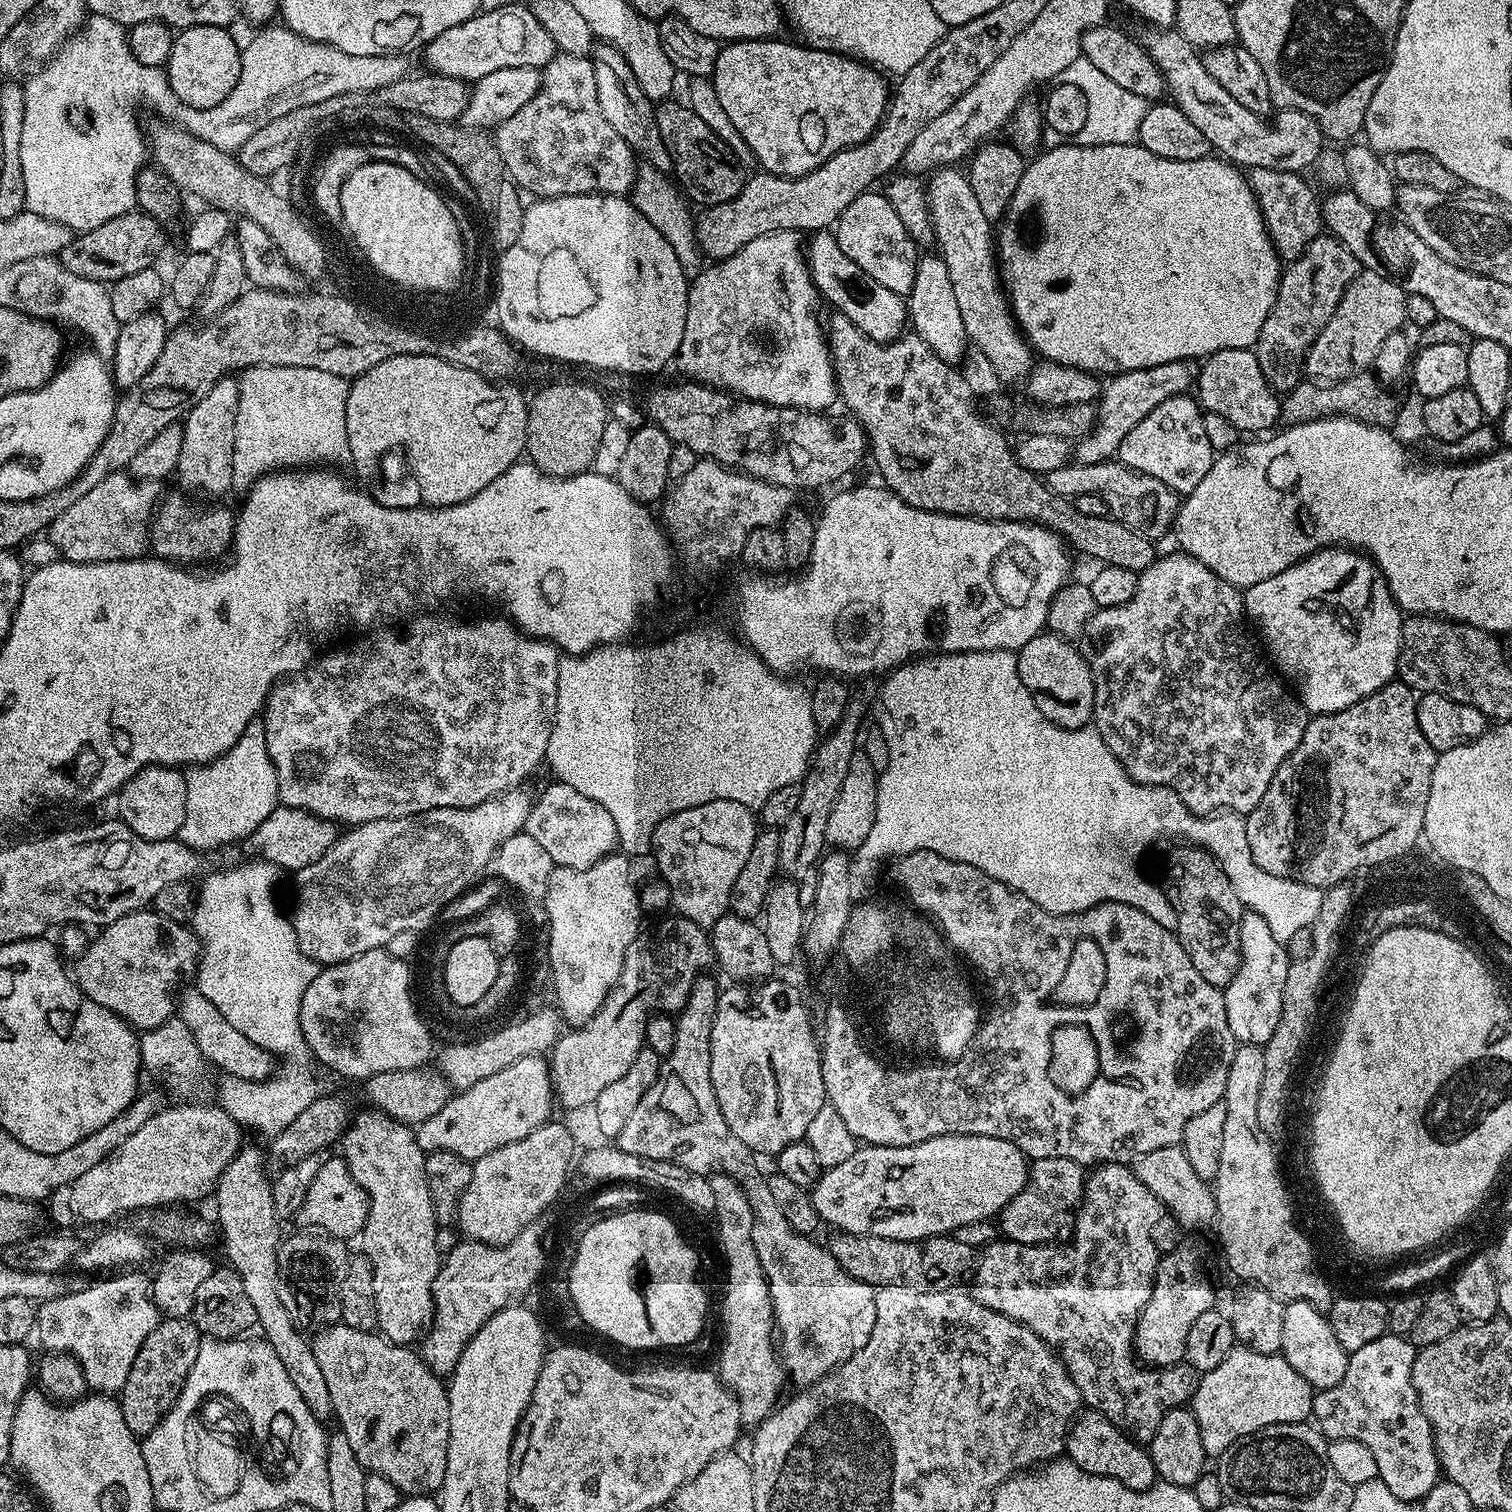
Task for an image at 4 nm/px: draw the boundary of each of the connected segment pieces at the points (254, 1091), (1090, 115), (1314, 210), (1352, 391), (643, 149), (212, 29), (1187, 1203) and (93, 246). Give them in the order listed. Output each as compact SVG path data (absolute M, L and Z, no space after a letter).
M221 1079L221 1084L216 1088L217 1098L215 1097L218 1107L226 1110L226 1114L230 1114L230 1118L234 1118L245 1129L254 1128L258 1132L265 1132L265 1137L268 1138L277 1136L286 1130L286 1126L290 1126L290 1122L294 1122L294 1118L298 1118L298 1114L302 1114L302 1110L306 1110L306 1106L310 1106L310 1102L318 1095L318 1089L308 1080L276 1079Z
M1083 58L1070 62L1066 70L1062 70L1059 79L1068 81L1082 88L1087 99L1086 126L1074 137L1075 143L1081 146L1106 146L1107 144L1134 144L1139 141L1142 118L1146 118L1150 107L1149 101L1138 94L1130 94L1123 86L1117 86L1094 62Z
M1250 168L1246 175L1248 185L1256 195L1264 228L1281 261L1291 262L1304 255L1306 246L1310 246L1322 232L1321 201L1316 200L1315 190L1303 180L1299 171Z
M1362 371L1356 376L1332 382L1301 382L1283 397L1280 420L1285 425L1305 424L1324 416L1349 416L1367 424L1392 426L1396 420L1396 400L1375 375Z
M597 43L590 53L594 66L594 82L598 82L598 106L602 106L602 115L626 142L643 163L649 164L665 174L672 172L672 159L666 150L666 142L662 142L662 134L658 134L656 108L653 101L642 94L642 86L634 78L634 72L626 62L624 55L610 44Z
M194 26L175 33L166 65L168 81L174 94L191 108L218 106L238 86L242 74L242 48L231 36L228 28L218 26Z
M1180 1144L1162 1146L1162 1150L1150 1150L1150 1154L1142 1154L1134 1161L1134 1171L1138 1182L1142 1182L1142 1186L1146 1186L1146 1190L1160 1200L1181 1229L1200 1228L1217 1219L1215 1191L1209 1181L1194 1174L1188 1153Z
M133 210L123 212L102 226L94 226L94 230L79 233L58 254L59 267L70 270L70 274L78 274L78 278L93 280L105 286L111 286L117 280L127 278L130 274L138 274L138 270L153 267L164 248L165 225L160 224L150 214Z

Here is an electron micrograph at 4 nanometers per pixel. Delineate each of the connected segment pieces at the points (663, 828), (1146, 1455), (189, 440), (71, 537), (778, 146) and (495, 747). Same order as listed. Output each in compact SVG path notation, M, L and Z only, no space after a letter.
M729 800L706 802L667 816L654 830L652 846L659 879L671 896L671 907L705 930L712 929L718 918L729 915L730 894L746 858L750 858L757 831L753 809Z
M1084 1410L1073 1420L1068 1429L1068 1437L1064 1443L1067 1459L1074 1462L1086 1474L1098 1474L1102 1478L1114 1478L1122 1482L1122 1486L1130 1486L1135 1492L1145 1492L1157 1483L1156 1467L1152 1461L1152 1453L1143 1443L1128 1436L1114 1422L1110 1422L1100 1412Z
M235 379L219 380L215 386L202 398L202 402L194 405L187 416L183 417L184 433L182 434L182 454L178 454L178 466L175 479L180 479L179 487L192 494L205 492L205 497L220 498L224 491L232 488L234 478L234 418L238 418L238 402L240 401L240 386Z
M127 471L110 474L94 490L90 490L69 506L63 514L54 518L51 528L47 529L46 536L52 539L63 559L75 564L97 564L98 562L114 562L115 560L139 560L149 551L148 525L156 505L162 499L161 485L155 480L133 480Z
M784 38L725 43L710 77L722 110L756 155L756 164L775 176L804 176L844 148L870 138L884 119L890 99L890 84L873 65L848 54L800 44L787 44Z
M424 614L421 620L416 620L409 626L408 632L380 632L377 636L368 636L349 648L340 648L337 652L328 652L324 657L313 659L312 663L302 672L295 673L287 682L273 687L268 693L266 707L262 712L262 723L266 734L266 746L270 750L270 758L274 762L274 770L278 778L279 803L286 808L301 808L310 814L320 816L323 820L330 820L340 826L355 826L365 824L371 820L397 820L400 816L417 816L419 812L429 812L435 808L469 808L478 806L487 800L493 800L495 796L510 791L511 788L521 787L524 779L535 770L536 767L545 763L544 755L546 746L550 742L550 730L554 726L554 714L556 713L556 699L558 698L558 666L562 659L556 645L549 644L546 640L538 640L534 636L528 636L520 631L511 620L501 618L499 615L488 616L485 620L451 620L448 616L432 616L436 614Z

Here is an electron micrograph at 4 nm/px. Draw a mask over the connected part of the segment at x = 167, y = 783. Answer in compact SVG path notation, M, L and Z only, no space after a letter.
M152 764L130 778L115 793L118 819L134 834L147 840L171 840L179 837L186 818L186 776L179 768Z

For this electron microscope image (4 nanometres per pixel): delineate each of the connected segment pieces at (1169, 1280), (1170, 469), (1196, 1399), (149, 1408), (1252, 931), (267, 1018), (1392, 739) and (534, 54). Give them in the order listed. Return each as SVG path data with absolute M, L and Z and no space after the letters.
M1181 1242L1174 1250L1163 1253L1154 1274L1150 1302L1146 1302L1136 1323L1136 1359L1150 1368L1169 1368L1172 1364L1181 1363L1190 1326L1194 1326L1194 1321L1201 1314L1213 1311L1215 1300L1216 1292L1200 1265L1200 1256L1188 1242Z
M1181 394L1174 398L1166 398L1166 402L1162 402L1162 406L1150 410L1150 414L1146 414L1146 418L1142 418L1142 422L1138 422L1138 426L1134 426L1134 430L1130 430L1130 434L1126 434L1126 438L1122 438L1118 453L1119 463L1125 464L1135 472L1150 474L1150 478L1158 478L1158 482L1170 486L1177 494L1194 491L1198 482L1202 482L1202 478L1206 478L1206 470L1210 470L1214 459L1212 447L1209 440L1206 439L1206 429L1202 427L1204 412L1201 405L1193 397L1192 401L1190 397L1191 395Z
M1237 1346L1226 1354L1222 1366L1197 1379L1190 1407L1198 1418L1205 1457L1219 1458L1232 1444L1271 1424L1303 1424L1312 1414L1314 1390L1282 1355L1267 1356Z
M165 1317L147 1335L118 1396L126 1426L137 1436L151 1433L154 1426L176 1404L194 1361L198 1358L201 1339L202 1334L189 1317Z
M1245 911L1239 917L1240 932L1240 969L1234 974L1228 987L1223 989L1226 1002L1226 1022L1230 1022L1230 1034L1234 1034L1237 1045L1255 1044L1263 1046L1274 1038L1274 1030L1278 1030L1278 1020L1282 1018L1282 994L1286 990L1286 974L1290 963L1288 949L1274 934L1270 934L1270 926L1266 926L1266 918L1257 912Z
M252 858L249 861L249 864L216 872L213 876L205 875L204 885L199 885L196 913L190 925L200 939L200 966L194 984L196 988L202 986L207 992L214 990L218 994L223 1016L230 1016L227 1021L231 1025L240 1022L237 1030L246 1038L252 1036L250 1042L262 1046L262 1050L272 1053L273 1057L280 1059L281 1056L296 1064L310 1056L300 1025L300 1007L302 994L306 994L306 986L314 982L318 965L302 954L291 919L285 913L283 916L276 905L276 887L280 884L282 869L263 858Z
M1393 682L1346 710L1309 719L1302 742L1278 766L1262 802L1244 816L1250 854L1266 874L1327 890L1345 883L1359 868L1367 870L1372 861L1398 856L1412 844L1424 825L1438 755L1418 726L1417 699L1410 686Z
M505 2L500 8L479 11L466 22L442 30L438 38L425 44L422 55L427 71L437 72L465 82L475 82L494 74L494 70L510 70L510 66L543 70L556 56L557 49L545 27L535 18L531 7Z

